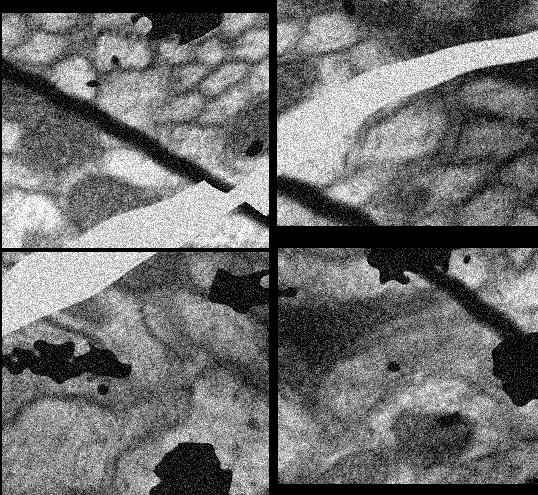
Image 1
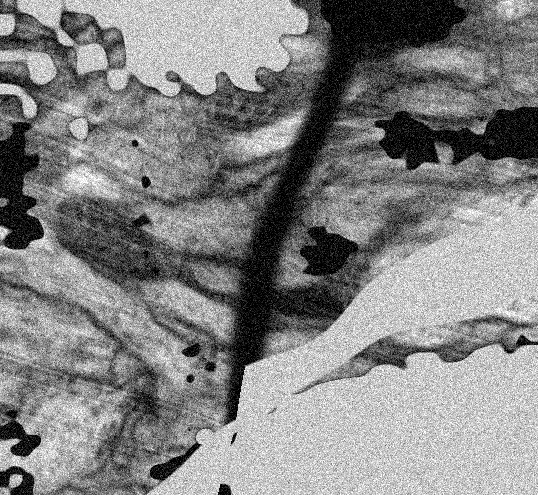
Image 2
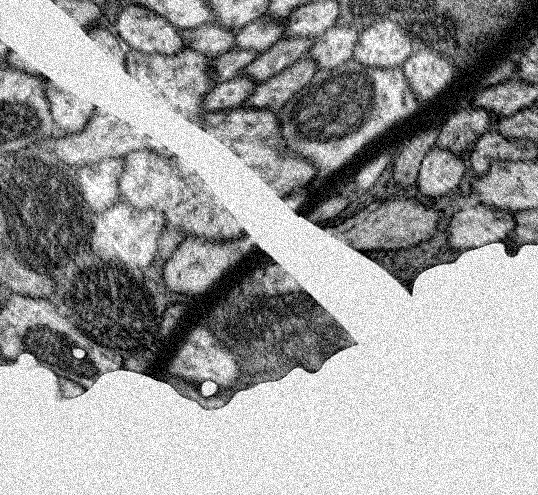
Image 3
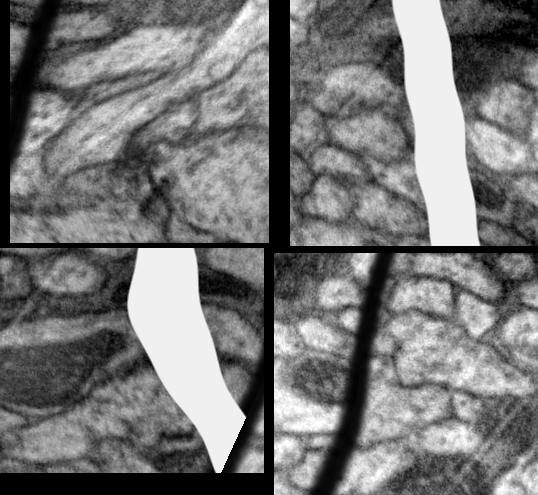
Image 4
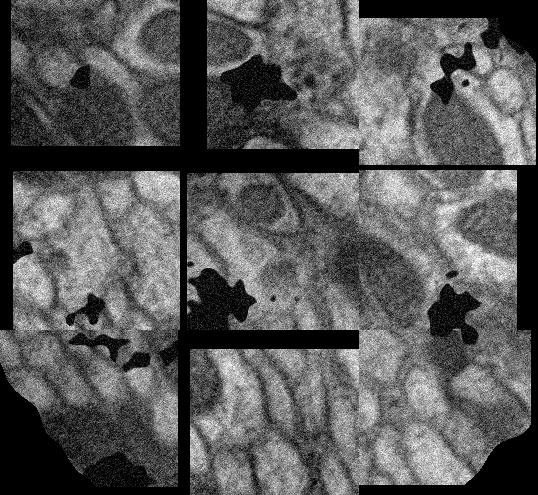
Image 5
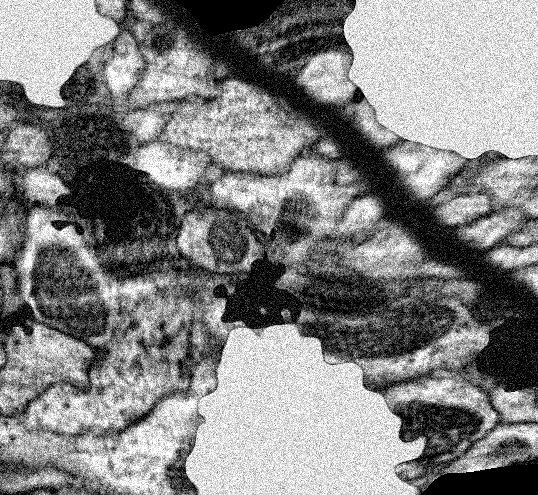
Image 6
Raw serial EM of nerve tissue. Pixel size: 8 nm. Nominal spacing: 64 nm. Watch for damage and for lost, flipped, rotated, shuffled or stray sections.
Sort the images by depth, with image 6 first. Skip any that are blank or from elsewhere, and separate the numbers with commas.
6, 5, 3, 1, 2, 4

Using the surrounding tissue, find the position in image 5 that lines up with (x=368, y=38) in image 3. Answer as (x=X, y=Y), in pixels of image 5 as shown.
(x=155, y=401)

